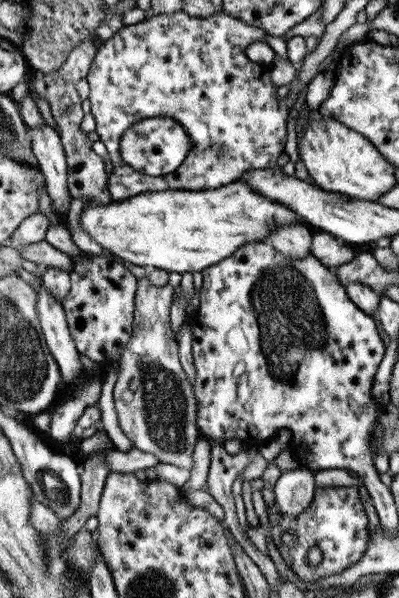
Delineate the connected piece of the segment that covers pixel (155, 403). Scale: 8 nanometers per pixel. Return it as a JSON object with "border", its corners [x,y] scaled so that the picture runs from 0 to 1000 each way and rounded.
{"border":[[[363,463],[346,467],[343,483],[333,554],[321,575],[296,595],[301,620],[286,644],[291,702],[308,724],[333,741],[333,749],[353,751],[363,758],[383,758],[404,774],[444,778],[444,781],[459,781],[459,784],[479,789],[489,741],[501,736],[496,711],[491,709],[496,667],[486,656],[486,645],[479,645],[469,624],[454,612],[446,569],[429,552],[429,542],[424,542],[436,482],[429,477],[409,480],[378,477],[378,472]]]}

